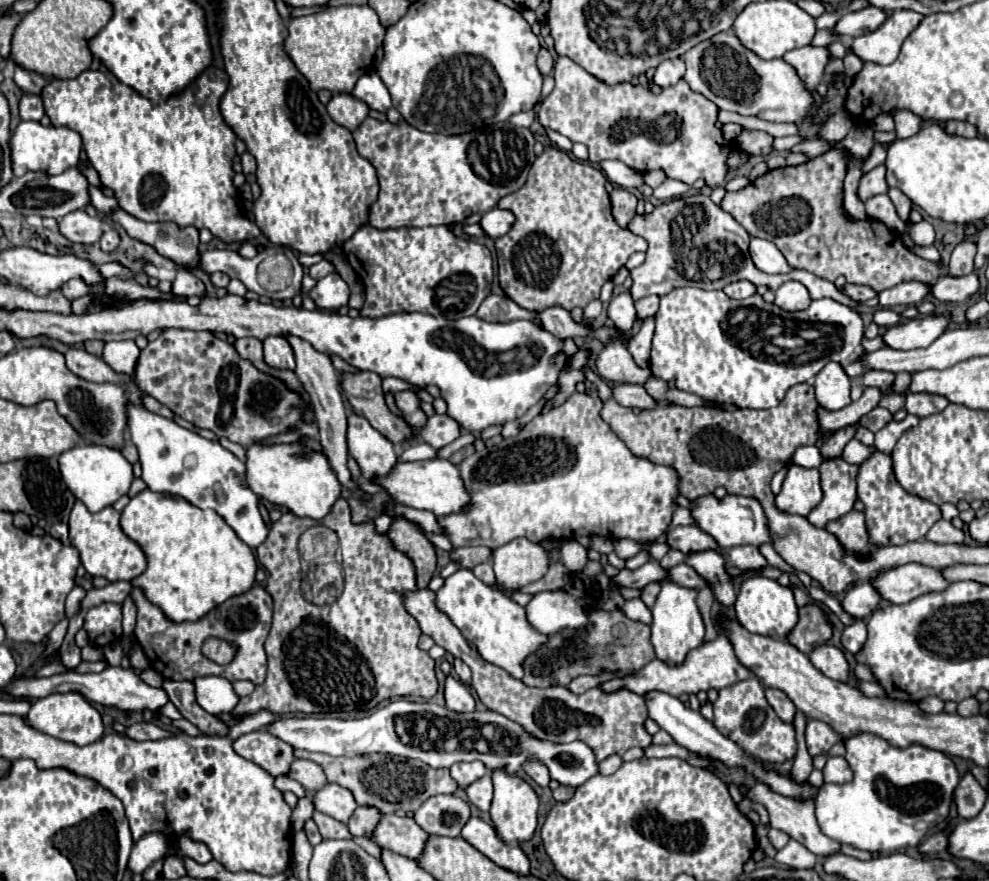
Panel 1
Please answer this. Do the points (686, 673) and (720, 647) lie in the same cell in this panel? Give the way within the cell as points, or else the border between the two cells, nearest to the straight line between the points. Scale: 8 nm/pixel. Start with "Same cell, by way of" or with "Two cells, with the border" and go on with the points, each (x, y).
Same cell, by way of (700, 656)

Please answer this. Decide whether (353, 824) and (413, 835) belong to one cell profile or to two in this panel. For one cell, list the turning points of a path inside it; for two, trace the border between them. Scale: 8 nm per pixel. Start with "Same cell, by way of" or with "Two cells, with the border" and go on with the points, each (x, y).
Two cells, with the border (371, 840), (371, 838), (373, 837), (373, 830), (376, 830), (377, 822), (380, 822), (380, 819), (385, 814)

